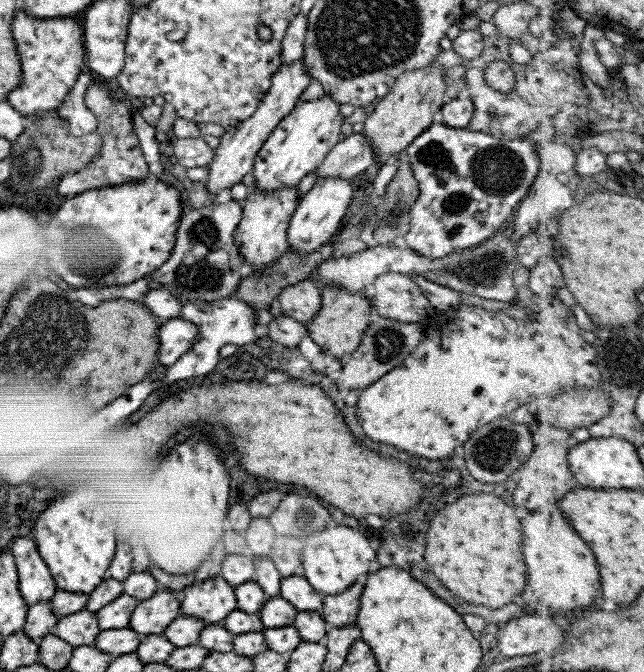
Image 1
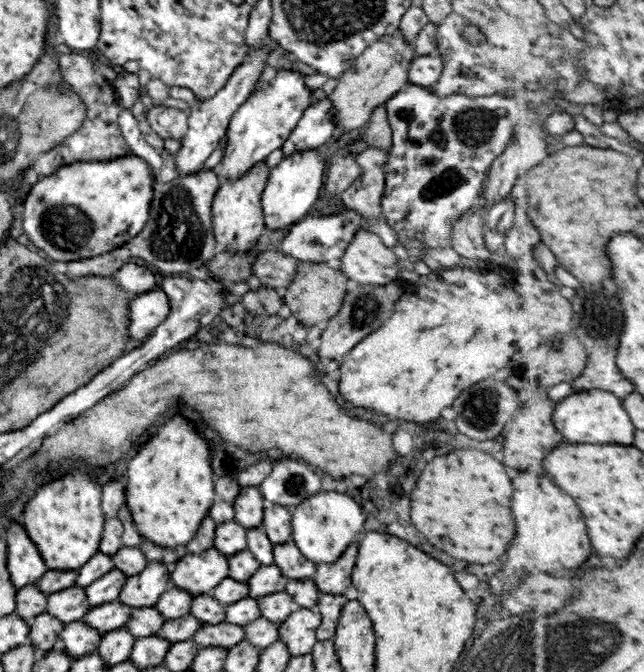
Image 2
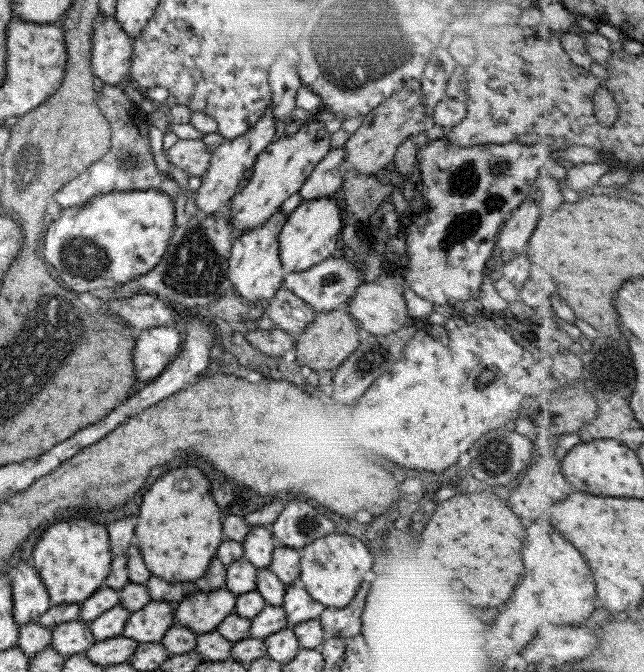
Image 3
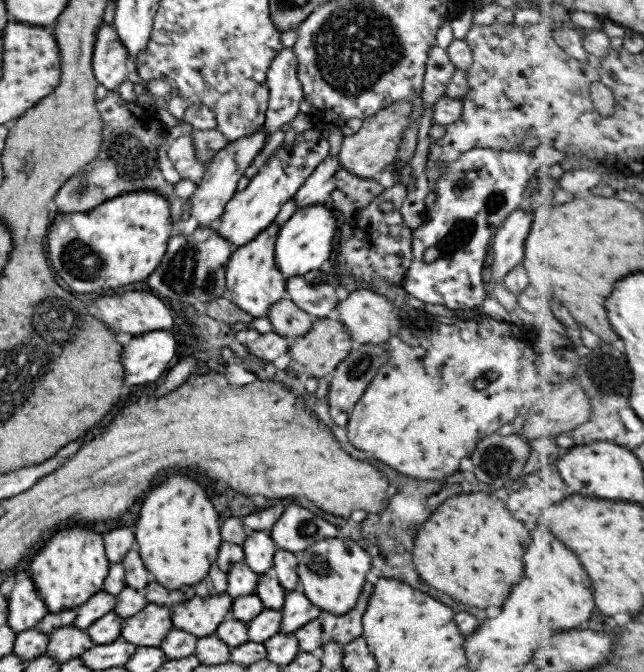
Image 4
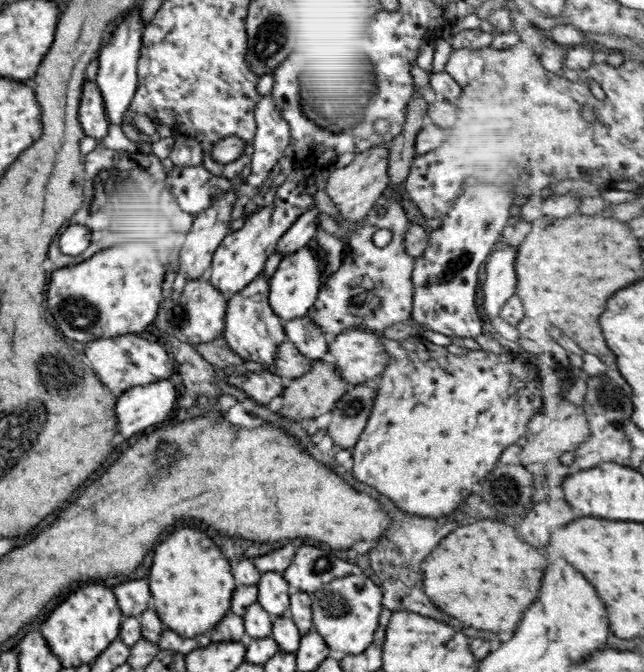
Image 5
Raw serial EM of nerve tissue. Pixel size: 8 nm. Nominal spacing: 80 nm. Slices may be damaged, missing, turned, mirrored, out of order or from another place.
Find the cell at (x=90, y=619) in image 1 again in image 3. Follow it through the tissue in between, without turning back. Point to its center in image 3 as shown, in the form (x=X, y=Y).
(x=69, y=639)

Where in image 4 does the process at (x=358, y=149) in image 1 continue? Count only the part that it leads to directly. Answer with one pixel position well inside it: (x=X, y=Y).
(x=317, y=190)

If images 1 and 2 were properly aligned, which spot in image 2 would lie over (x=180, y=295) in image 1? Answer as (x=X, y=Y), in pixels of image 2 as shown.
(x=160, y=263)

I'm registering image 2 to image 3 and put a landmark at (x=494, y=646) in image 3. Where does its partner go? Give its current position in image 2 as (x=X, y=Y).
(x=488, y=602)

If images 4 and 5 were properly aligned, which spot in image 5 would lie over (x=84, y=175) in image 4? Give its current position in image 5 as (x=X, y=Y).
(x=76, y=224)

